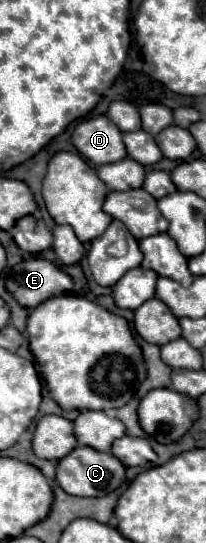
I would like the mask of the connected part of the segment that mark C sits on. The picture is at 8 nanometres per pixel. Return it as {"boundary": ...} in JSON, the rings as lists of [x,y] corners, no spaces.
{"boundary":[[[77,446],[71,454],[59,460],[57,482],[59,486],[73,496],[105,496],[119,488],[125,478],[125,466],[109,452],[97,452],[89,446]]]}

